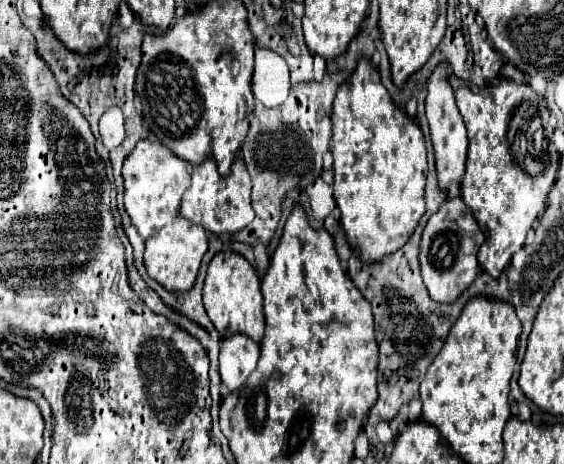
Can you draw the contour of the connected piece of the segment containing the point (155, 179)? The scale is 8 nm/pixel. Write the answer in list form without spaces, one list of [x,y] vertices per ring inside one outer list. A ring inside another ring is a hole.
[[[148,139],[138,141],[132,153],[124,159],[122,179],[124,179],[124,207],[142,239],[148,239],[152,233],[164,227],[164,223],[172,219],[172,215],[178,213],[180,199],[184,191],[190,187],[188,163],[184,163],[184,159],[168,151],[162,143]]]

